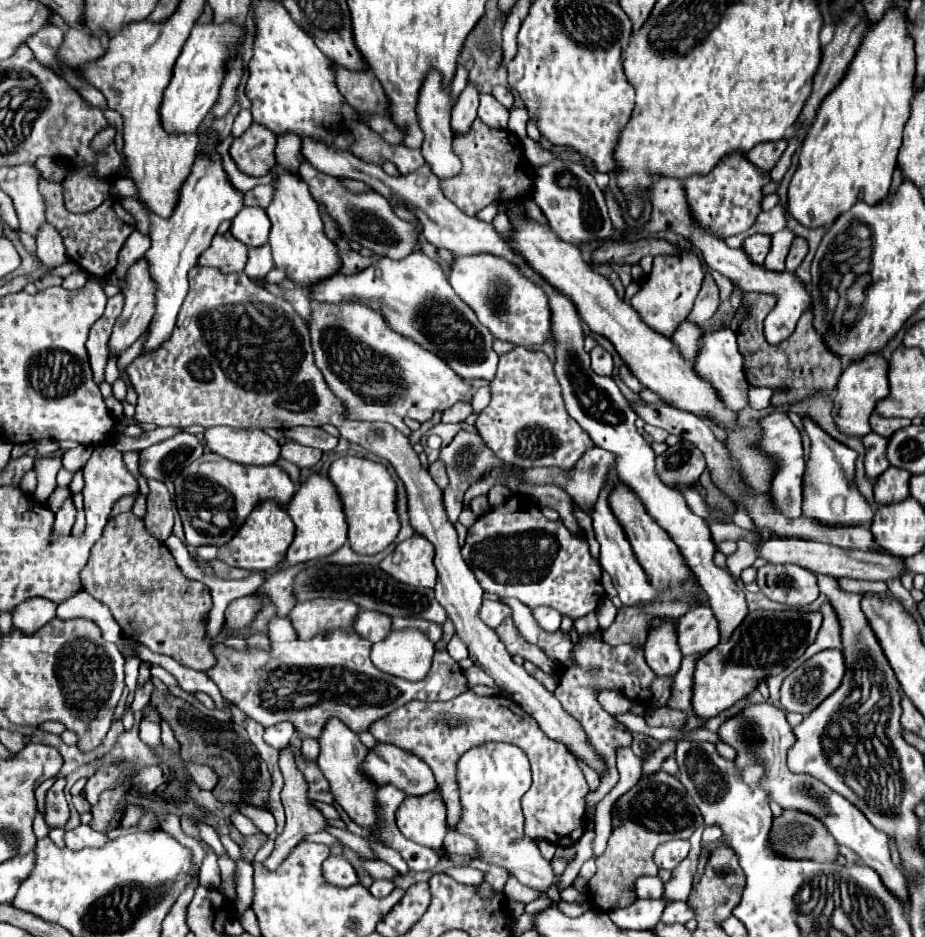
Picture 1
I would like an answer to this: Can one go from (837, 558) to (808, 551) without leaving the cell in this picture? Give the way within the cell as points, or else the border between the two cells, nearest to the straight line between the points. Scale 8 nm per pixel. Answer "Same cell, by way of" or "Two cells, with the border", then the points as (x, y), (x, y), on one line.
Same cell, by way of (821, 561)

